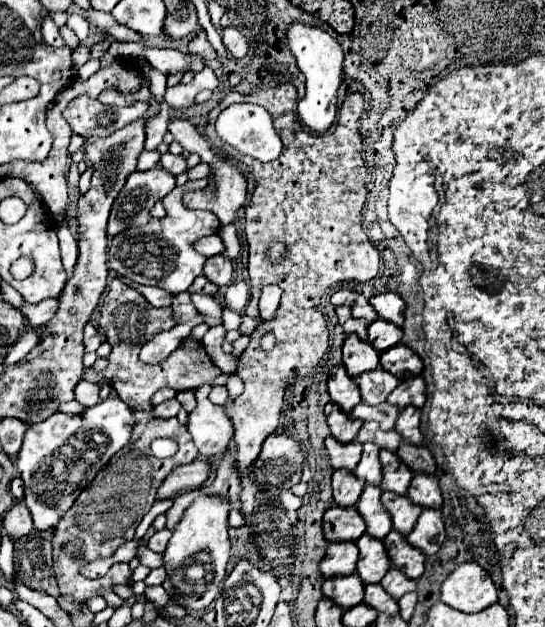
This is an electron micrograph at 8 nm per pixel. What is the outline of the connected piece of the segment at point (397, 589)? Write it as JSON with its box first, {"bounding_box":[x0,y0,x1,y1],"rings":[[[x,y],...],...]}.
{"bounding_box":[381,569,415,599],"rings":[[[389,569],[387,571],[387,575],[381,579],[381,587],[385,587],[385,591],[389,593],[389,595],[393,595],[393,599],[399,599],[401,595],[405,595],[405,593],[409,593],[409,591],[415,591],[415,581],[413,579],[409,579],[409,577],[405,577],[401,571],[397,571],[397,569]]]}

